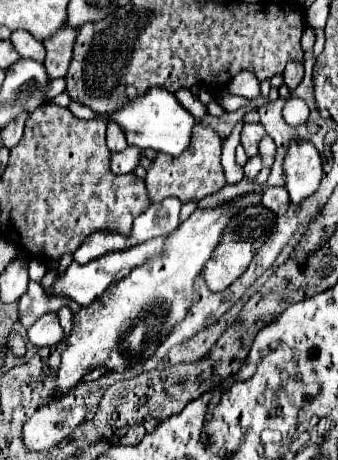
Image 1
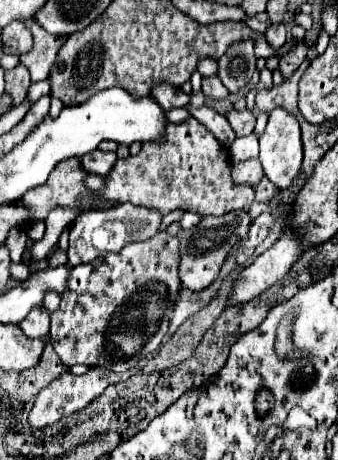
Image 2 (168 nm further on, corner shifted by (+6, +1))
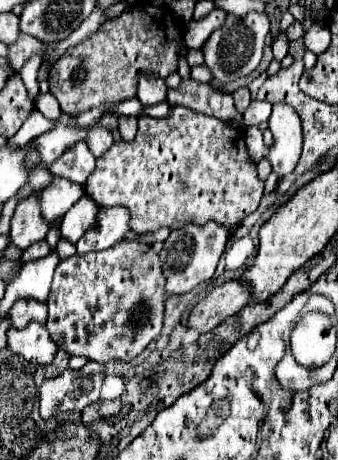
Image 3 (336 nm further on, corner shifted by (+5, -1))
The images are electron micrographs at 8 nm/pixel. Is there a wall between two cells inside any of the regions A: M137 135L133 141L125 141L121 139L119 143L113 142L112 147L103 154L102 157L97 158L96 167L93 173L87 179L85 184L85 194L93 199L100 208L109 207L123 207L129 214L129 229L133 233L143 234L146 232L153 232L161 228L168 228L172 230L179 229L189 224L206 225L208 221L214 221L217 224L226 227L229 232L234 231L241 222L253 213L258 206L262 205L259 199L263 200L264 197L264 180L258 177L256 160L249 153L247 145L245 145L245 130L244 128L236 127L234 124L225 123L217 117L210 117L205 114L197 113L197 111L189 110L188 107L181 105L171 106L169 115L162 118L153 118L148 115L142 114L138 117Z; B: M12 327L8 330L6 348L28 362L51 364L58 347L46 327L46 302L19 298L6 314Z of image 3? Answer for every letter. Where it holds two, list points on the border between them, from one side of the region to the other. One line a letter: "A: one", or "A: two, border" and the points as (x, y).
A: one
B: two, border (45, 324), (31, 320), (20, 328), (12, 326)

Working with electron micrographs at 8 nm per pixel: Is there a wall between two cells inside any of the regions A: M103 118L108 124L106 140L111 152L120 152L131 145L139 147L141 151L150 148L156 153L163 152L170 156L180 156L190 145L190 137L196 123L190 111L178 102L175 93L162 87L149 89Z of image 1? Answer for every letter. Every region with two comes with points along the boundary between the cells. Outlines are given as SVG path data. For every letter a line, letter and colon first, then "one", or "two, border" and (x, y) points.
A: two, border (108, 124), (112, 122), (125, 136), (128, 144)

